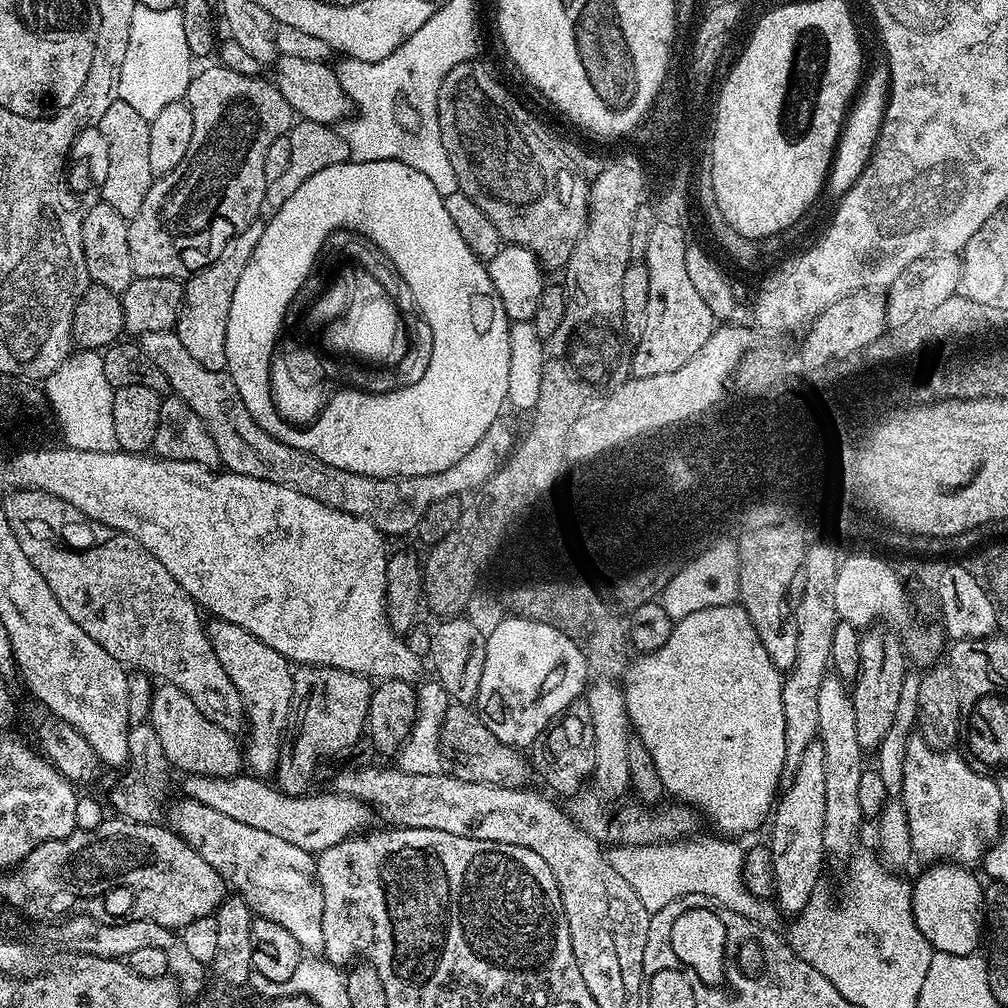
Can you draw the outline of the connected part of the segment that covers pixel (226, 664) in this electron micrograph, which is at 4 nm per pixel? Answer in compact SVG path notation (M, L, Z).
M219 618L209 621L206 624L206 635L212 641L214 654L218 654L222 670L230 674L230 682L238 686L238 694L242 694L246 732L249 735L248 748L246 744L247 767L261 778L271 777L280 765L280 745L288 727L293 669L290 662L282 654L278 654L278 650L266 646L266 642L261 640L253 640L250 633L242 630L242 626L234 626Z

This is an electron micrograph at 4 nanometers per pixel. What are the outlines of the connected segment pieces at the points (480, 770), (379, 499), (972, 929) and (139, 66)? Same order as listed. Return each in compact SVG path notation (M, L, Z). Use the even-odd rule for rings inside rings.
M449 703L446 718L442 718L440 754L450 767L451 775L466 782L497 784L503 788L523 789L530 777L530 761L521 749L498 742L469 705Z
M175 331L151 332L139 337L138 343L150 362L154 362L154 366L158 366L162 374L166 374L169 389L181 396L190 410L194 410L194 414L202 418L214 438L214 446L218 446L221 465L227 471L293 488L334 510L361 516L388 538L404 536L407 532L415 533L422 522L422 514L426 514L426 510L434 506L434 502L442 502L442 498L455 496L464 498L481 488L512 455L518 443L515 426L504 420L505 418L498 418L492 423L490 430L486 430L478 446L474 446L474 450L466 454L466 458L458 458L454 466L438 474L378 478L354 474L350 470L338 470L322 463L309 452L283 444L278 438L262 430L262 426L254 422L250 410L246 410L246 402L242 402L242 394L238 394L236 384L227 371L206 370L206 366L194 362L194 357L186 351L186 346L182 346L182 338L178 338Z
M936 862L925 868L928 869L912 884L912 909L918 922L918 930L922 930L926 942L930 942L930 946L937 952L959 956L973 955L979 949L976 947L980 944L980 936L982 940L982 929L986 924L981 877L972 873L975 871L951 862Z
M137 7L130 18L130 46L126 46L126 62L118 82L118 99L130 102L142 118L152 121L170 102L184 100L194 75L194 58L186 46L182 14L178 10L155 12Z

